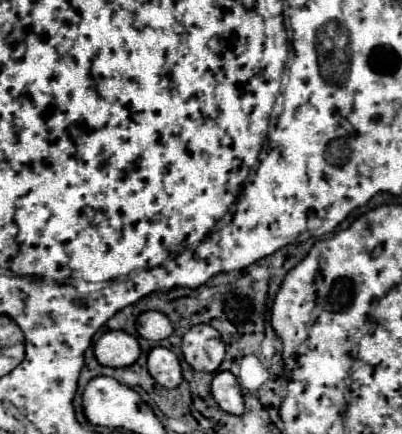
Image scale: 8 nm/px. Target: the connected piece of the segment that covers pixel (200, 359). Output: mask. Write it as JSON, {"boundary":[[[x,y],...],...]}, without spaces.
{"boundary":[[[197,324],[183,336],[183,356],[197,372],[217,372],[225,358],[225,342],[209,324]]]}

